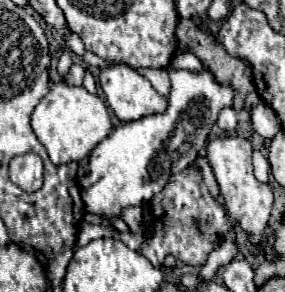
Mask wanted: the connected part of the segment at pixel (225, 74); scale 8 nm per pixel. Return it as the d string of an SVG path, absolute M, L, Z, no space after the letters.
M180 18L176 37L178 47L196 53L202 65L214 73L218 83L232 85L238 91L234 99L234 111L240 111L246 95L254 89L252 69L242 59L228 55L228 51L224 51L212 33L200 29L191 19Z

